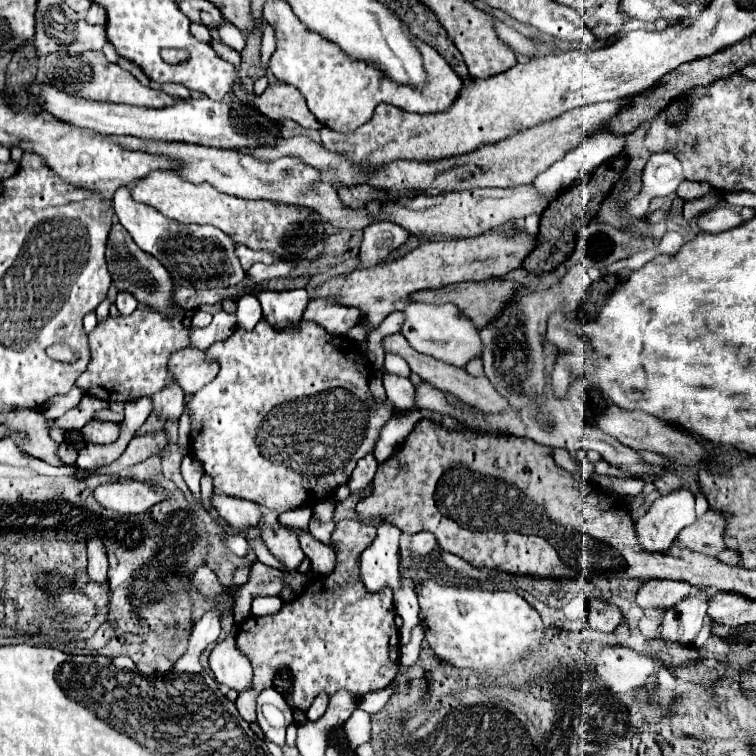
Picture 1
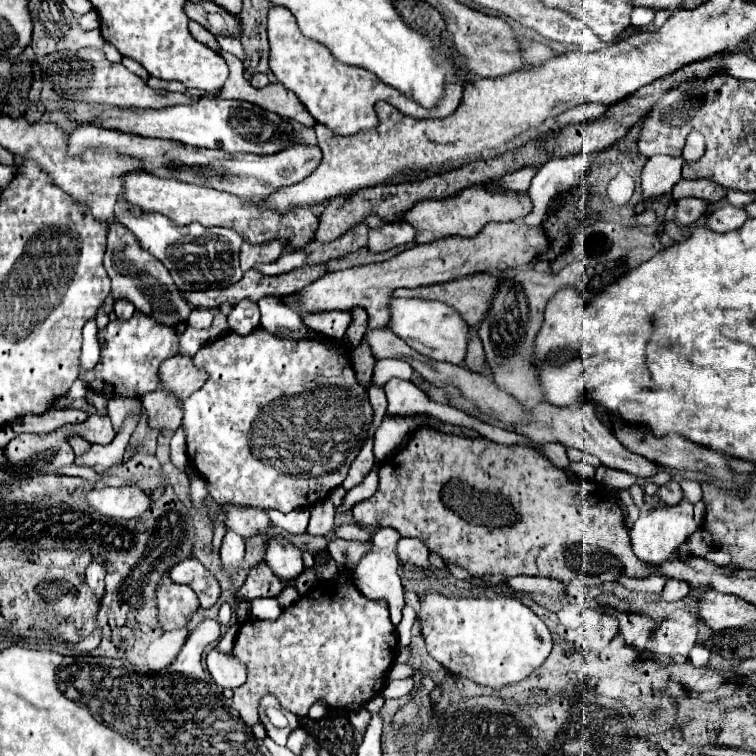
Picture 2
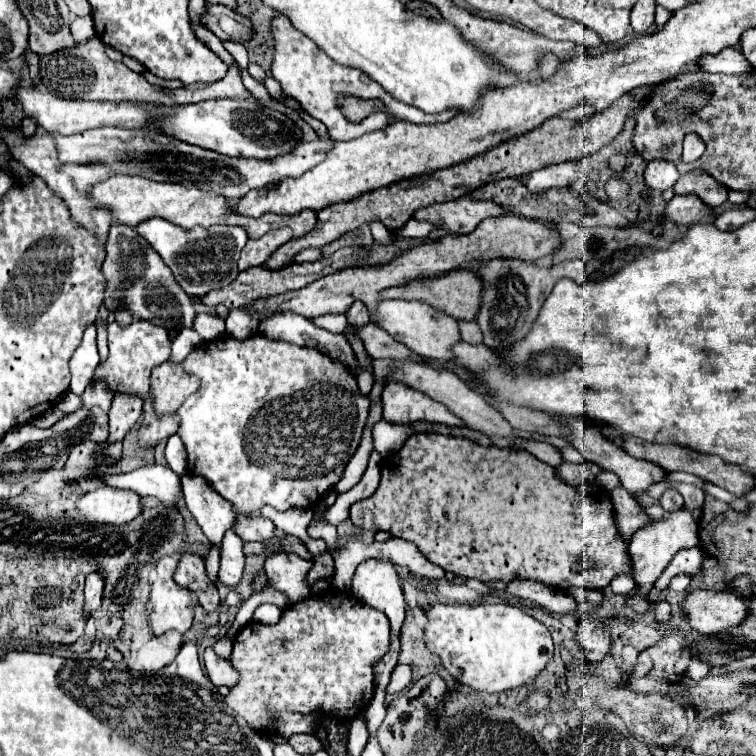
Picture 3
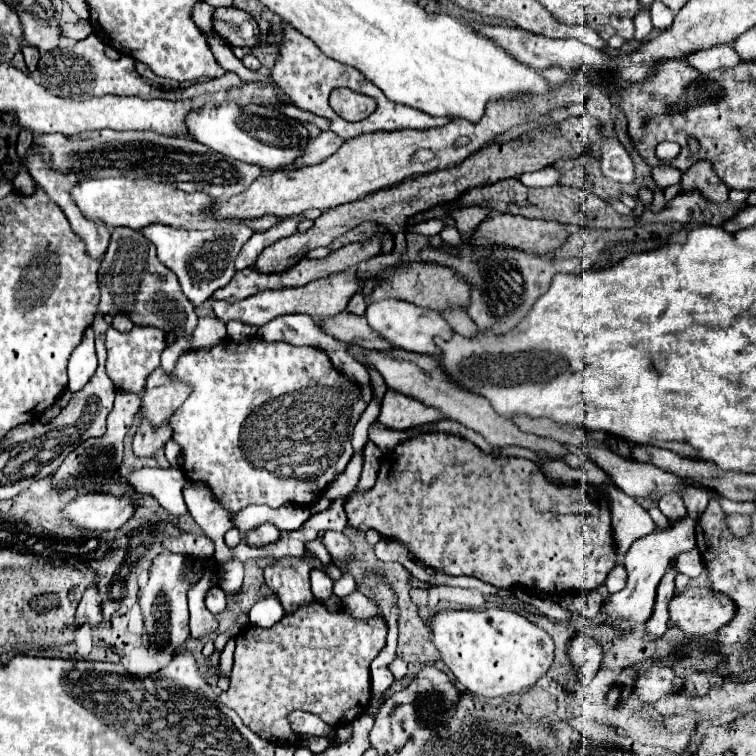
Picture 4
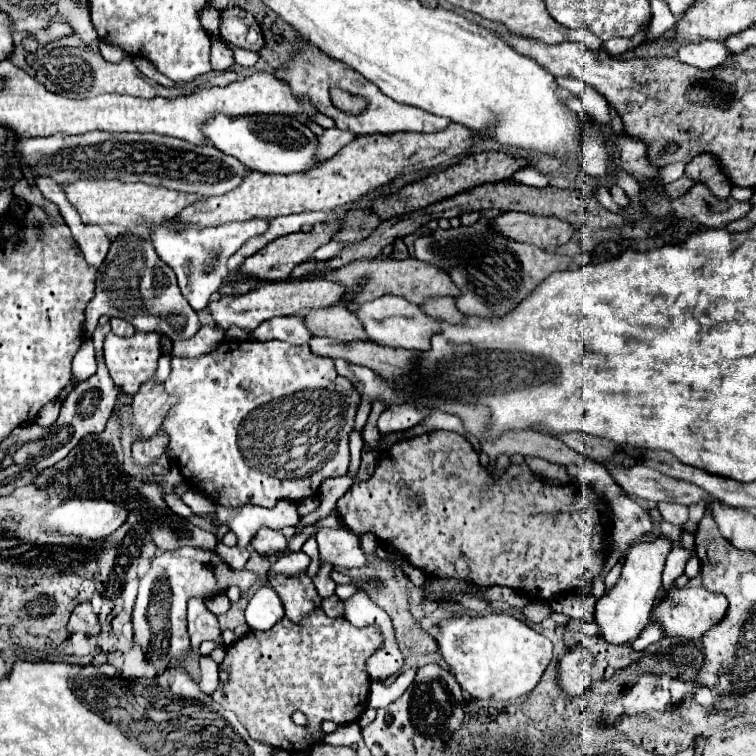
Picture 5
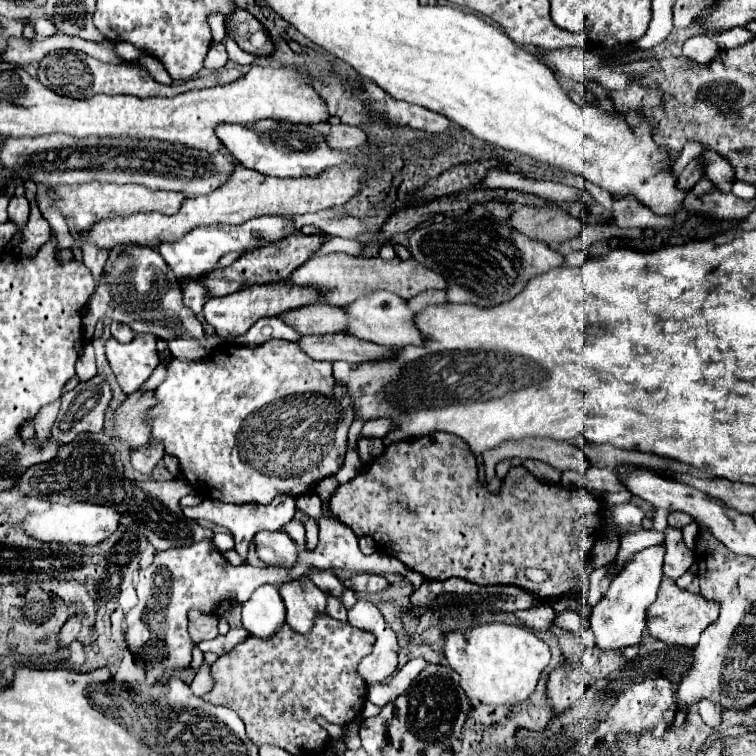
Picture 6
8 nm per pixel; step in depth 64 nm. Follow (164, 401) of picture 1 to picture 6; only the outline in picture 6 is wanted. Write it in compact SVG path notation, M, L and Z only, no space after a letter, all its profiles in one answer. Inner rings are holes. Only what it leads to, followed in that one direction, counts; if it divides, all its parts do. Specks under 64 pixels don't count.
M146 444L138 450L132 452L132 466L134 470L138 470L144 476L150 476L154 466L158 464L158 460L164 456L164 448L162 444Z

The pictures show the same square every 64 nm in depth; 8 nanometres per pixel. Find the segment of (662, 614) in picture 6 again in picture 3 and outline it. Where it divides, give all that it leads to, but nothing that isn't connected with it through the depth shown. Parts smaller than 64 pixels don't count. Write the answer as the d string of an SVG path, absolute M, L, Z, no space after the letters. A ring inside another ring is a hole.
M692 590L682 602L682 612L692 630L700 634L726 632L742 622L746 616L746 602L732 592Z

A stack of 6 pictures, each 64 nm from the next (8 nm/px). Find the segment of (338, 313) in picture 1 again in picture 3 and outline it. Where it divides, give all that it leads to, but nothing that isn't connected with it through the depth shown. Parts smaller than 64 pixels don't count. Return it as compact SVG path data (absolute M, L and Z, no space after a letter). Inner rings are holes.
M328 314L328 316L320 316L316 320L312 320L316 326L328 330L328 332L334 332L334 334L340 334L346 326L346 316L344 314Z

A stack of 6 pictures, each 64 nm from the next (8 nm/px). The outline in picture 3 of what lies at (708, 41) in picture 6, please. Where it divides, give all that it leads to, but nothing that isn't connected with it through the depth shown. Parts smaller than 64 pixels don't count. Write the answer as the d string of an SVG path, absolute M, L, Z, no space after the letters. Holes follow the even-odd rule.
M724 48L724 52L708 54L698 60L698 68L706 72L724 72L724 74L746 74L748 70L754 70L752 64L736 50L736 48Z

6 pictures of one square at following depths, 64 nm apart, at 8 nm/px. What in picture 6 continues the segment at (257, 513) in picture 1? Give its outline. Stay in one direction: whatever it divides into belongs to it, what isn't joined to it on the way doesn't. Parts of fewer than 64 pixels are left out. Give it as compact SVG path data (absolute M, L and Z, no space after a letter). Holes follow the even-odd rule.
M258 532L254 536L256 554L266 566L284 566L292 568L298 560L298 546L294 540L284 532Z

